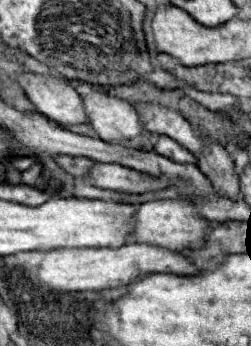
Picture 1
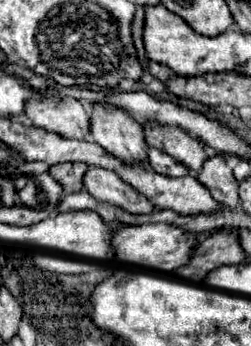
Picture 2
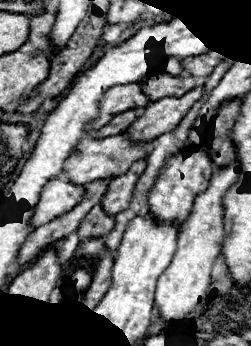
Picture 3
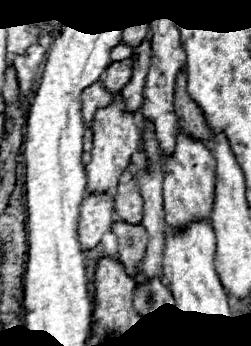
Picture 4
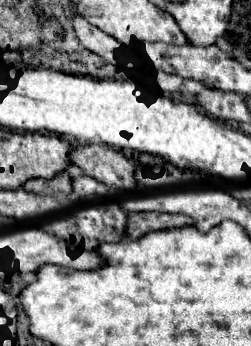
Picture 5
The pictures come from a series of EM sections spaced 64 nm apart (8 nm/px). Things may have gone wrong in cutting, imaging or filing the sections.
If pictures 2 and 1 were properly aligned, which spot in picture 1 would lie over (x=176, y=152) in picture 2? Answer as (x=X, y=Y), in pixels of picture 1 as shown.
(x=179, y=137)

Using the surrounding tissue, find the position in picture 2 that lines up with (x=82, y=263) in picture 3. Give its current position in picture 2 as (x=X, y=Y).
(x=23, y=188)

